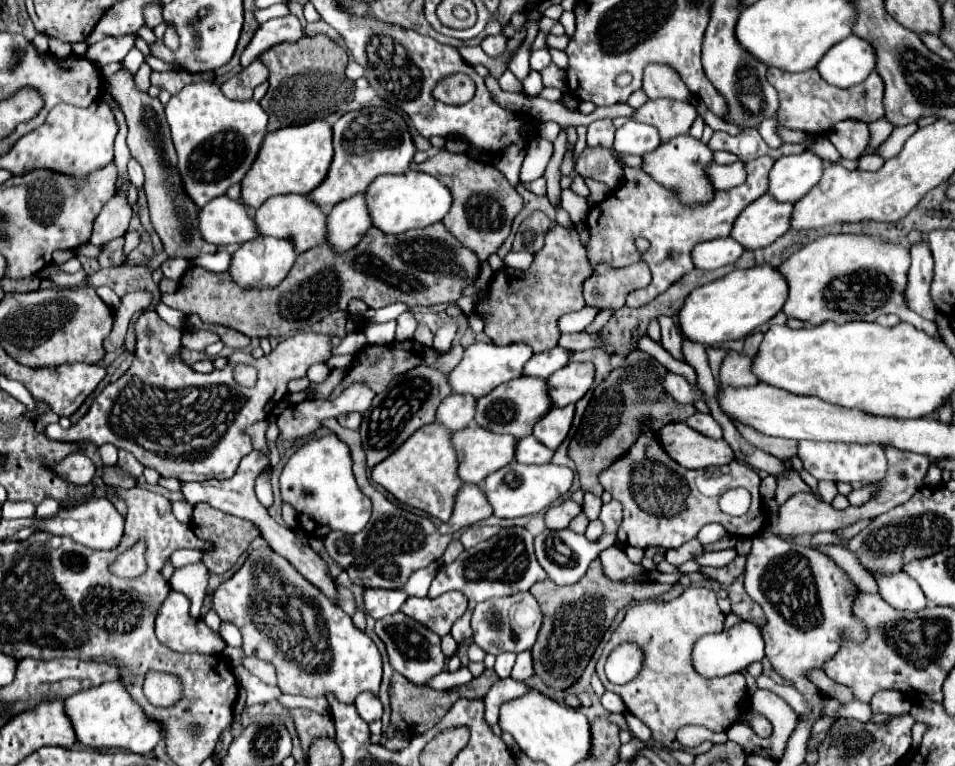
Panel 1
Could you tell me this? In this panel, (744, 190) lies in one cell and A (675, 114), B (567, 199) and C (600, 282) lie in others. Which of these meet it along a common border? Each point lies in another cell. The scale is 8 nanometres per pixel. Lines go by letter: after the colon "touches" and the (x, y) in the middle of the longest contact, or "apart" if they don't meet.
A: apart
B: touches (587, 214)
C: touches (630, 265)

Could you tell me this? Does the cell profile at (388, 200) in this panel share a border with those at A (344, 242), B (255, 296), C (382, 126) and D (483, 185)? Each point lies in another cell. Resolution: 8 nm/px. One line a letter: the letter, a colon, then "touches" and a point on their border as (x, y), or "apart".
A: touches (368, 209)
B: touches (405, 230)
C: touches (385, 174)
D: touches (439, 181)

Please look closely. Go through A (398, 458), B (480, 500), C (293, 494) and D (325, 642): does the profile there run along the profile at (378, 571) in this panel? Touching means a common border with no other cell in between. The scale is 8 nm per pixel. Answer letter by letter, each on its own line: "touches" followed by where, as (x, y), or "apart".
A: touches (374, 483)
B: touches (444, 533)
C: touches (357, 485)
D: apart

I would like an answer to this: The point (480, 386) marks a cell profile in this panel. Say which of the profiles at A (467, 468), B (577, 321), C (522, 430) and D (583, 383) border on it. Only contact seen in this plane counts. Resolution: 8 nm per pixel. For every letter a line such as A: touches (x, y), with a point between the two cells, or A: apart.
A: apart
B: apart
C: touches (498, 385)
D: apart

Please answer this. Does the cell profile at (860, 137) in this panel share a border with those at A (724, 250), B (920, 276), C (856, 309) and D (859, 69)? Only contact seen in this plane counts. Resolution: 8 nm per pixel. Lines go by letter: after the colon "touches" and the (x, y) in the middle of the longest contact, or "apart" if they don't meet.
A: apart
B: apart
C: apart
D: apart

